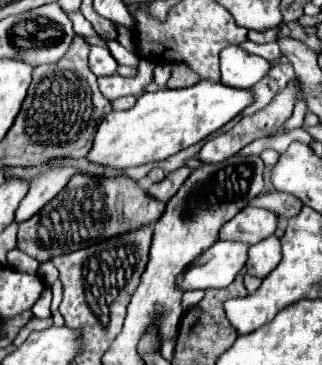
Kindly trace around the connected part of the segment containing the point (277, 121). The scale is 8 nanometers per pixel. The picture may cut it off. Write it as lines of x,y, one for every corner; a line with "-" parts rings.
293,77
293,79
287,83
287,87
285,87
283,91
279,91
279,93
273,97
273,101
271,101
265,109
253,113
251,117
241,117
241,121
239,121
233,129
229,129
227,133
217,135
217,137
213,137
213,139
209,139
209,141
201,147
197,159
199,159
201,163
221,163
221,161
233,157
235,153
239,153
245,145
253,143
255,139
271,137
273,133
279,131
279,127
283,125
283,121
291,117
293,107
295,107
295,103
297,103
301,97
303,97
303,95
301,95
301,89
299,89
299,81
297,81
297,77

